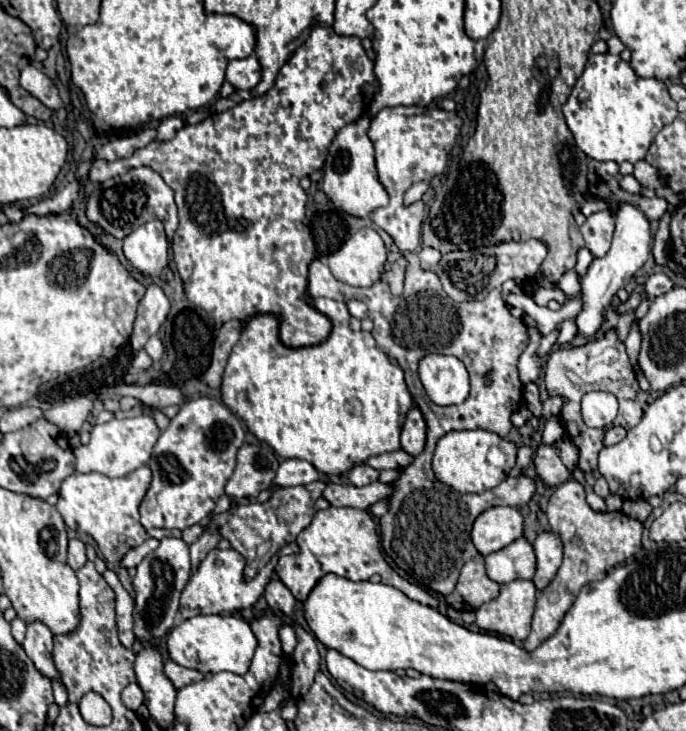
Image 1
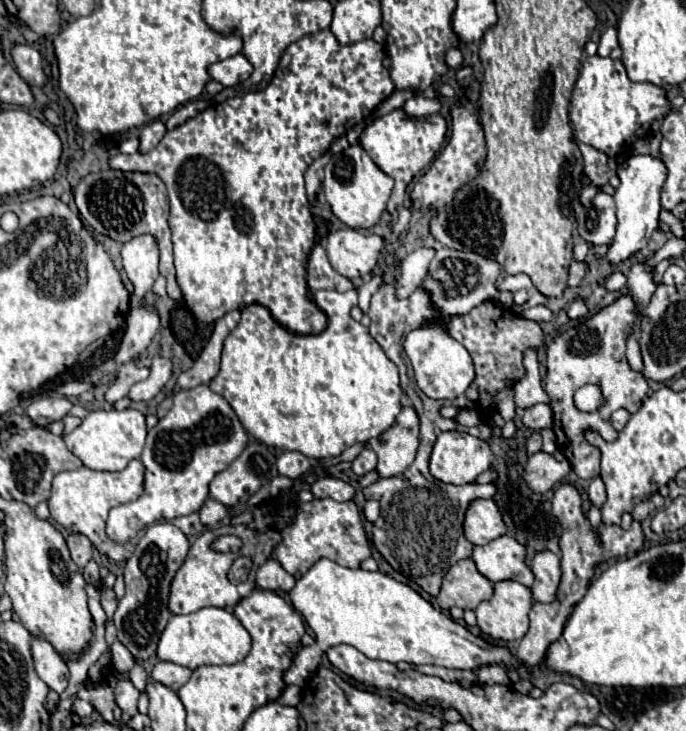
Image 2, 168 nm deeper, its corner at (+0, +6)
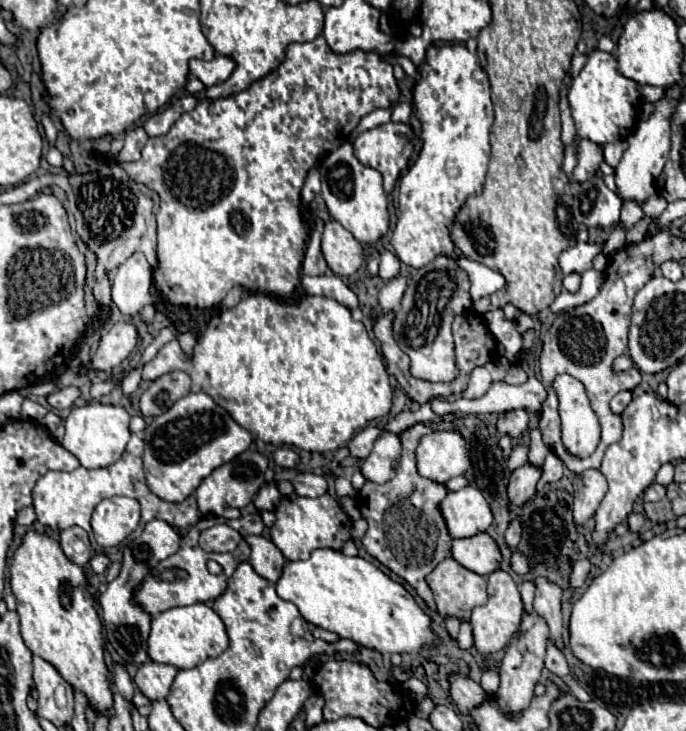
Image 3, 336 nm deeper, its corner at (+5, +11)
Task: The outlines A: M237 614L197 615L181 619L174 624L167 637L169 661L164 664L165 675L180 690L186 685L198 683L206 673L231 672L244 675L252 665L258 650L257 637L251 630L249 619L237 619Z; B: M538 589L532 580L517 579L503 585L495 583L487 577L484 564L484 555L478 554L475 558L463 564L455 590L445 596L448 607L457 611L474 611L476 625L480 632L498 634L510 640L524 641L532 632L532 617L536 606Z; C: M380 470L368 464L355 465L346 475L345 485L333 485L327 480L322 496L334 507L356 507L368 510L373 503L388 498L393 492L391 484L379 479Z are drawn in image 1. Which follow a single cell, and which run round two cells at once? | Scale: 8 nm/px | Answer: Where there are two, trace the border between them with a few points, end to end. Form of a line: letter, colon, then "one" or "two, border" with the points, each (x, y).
A: two, border (169, 660), (182, 666), (195, 668), (203, 674)
B: two, border (500, 585), (498, 594), (481, 604), (474, 611)
C: two, border (377, 480), (363, 486), (356, 486), (346, 482)

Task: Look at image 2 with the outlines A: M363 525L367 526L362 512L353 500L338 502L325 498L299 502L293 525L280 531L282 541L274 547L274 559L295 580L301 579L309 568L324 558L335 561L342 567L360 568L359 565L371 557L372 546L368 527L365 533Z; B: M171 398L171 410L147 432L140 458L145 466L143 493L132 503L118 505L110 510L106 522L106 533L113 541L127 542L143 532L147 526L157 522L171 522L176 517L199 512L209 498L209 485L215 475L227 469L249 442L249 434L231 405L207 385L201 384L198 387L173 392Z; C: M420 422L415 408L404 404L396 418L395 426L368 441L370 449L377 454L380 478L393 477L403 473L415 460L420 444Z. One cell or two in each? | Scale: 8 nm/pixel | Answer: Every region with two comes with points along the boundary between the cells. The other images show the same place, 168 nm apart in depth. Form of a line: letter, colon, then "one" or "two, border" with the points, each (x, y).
A: one
B: one
C: one

